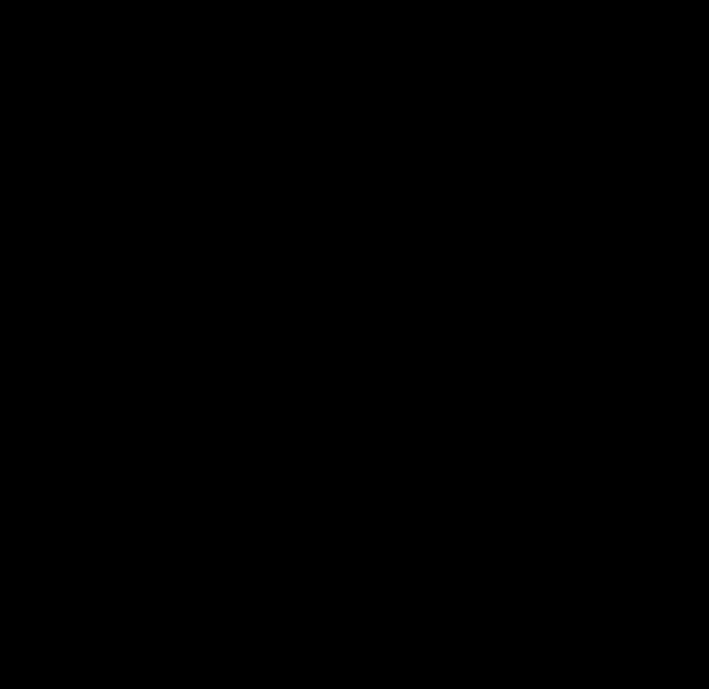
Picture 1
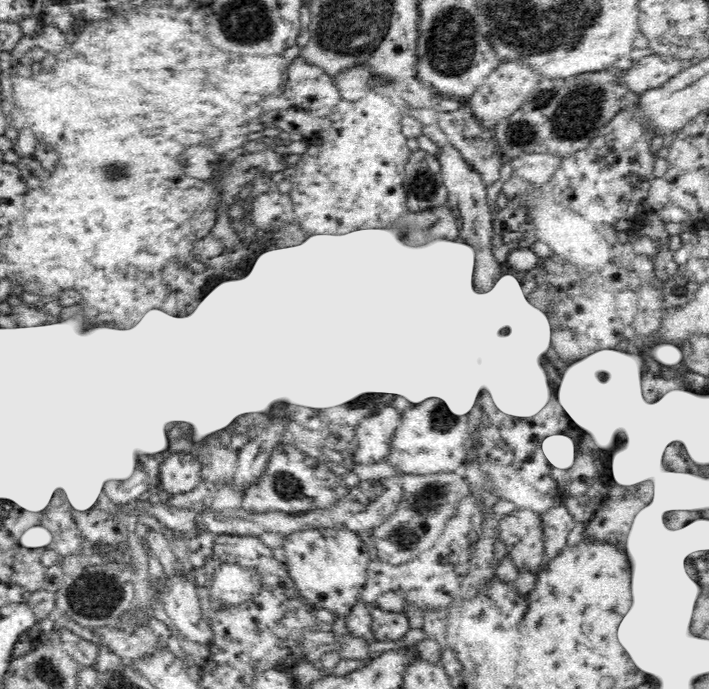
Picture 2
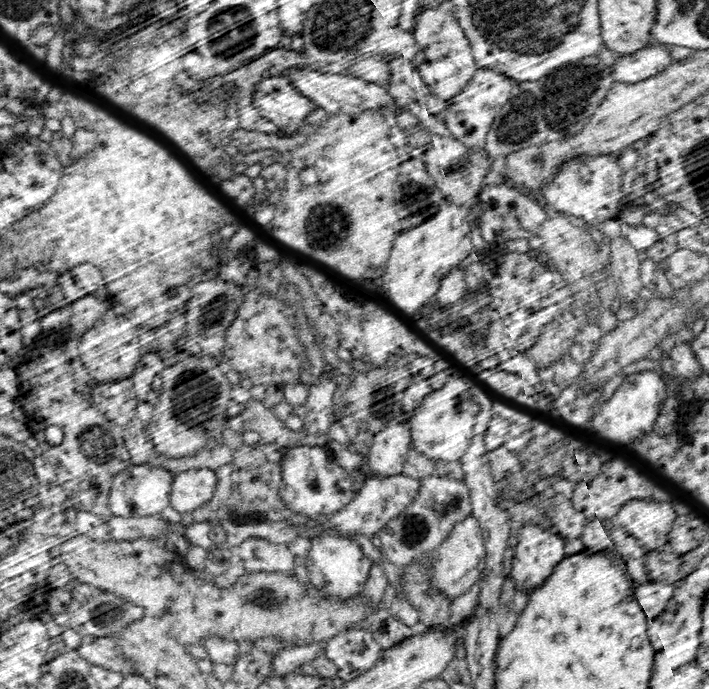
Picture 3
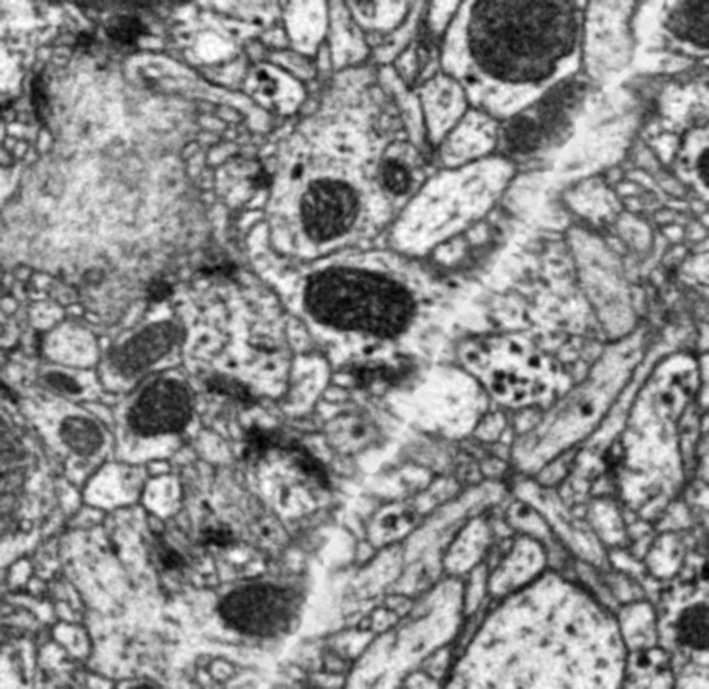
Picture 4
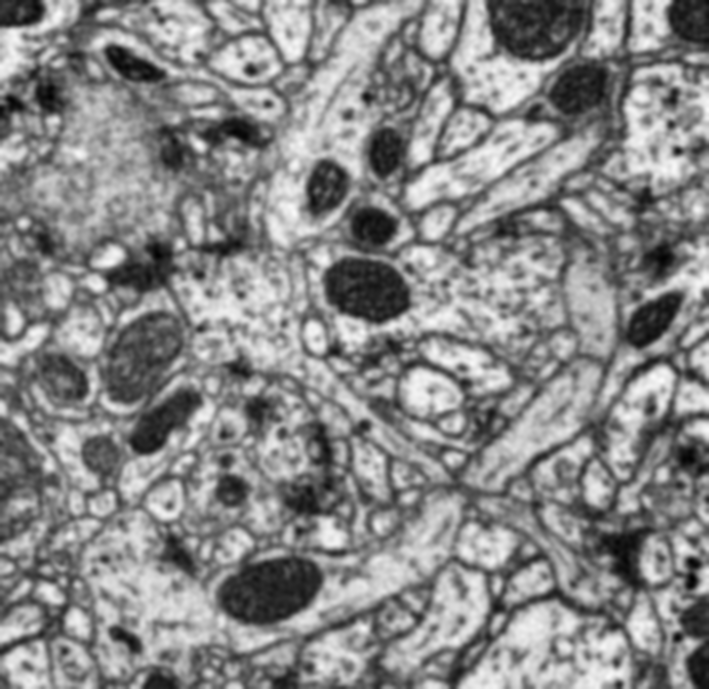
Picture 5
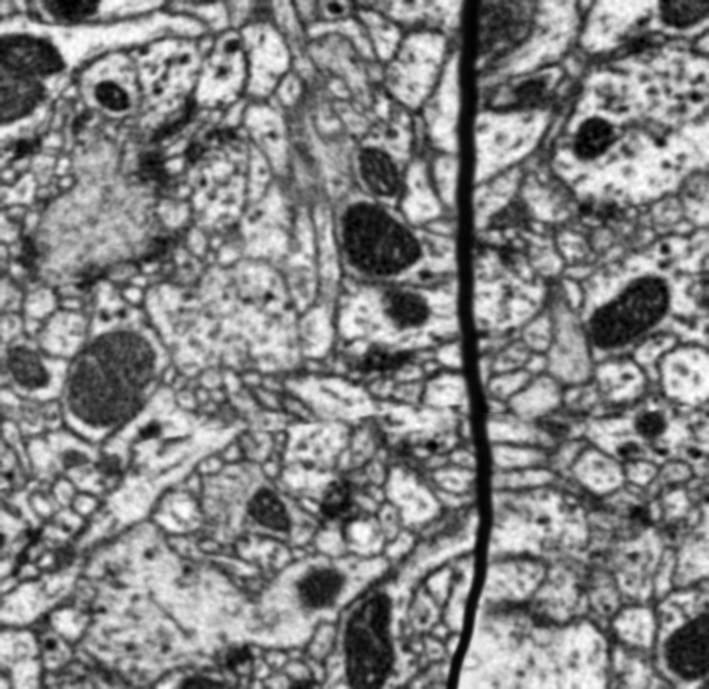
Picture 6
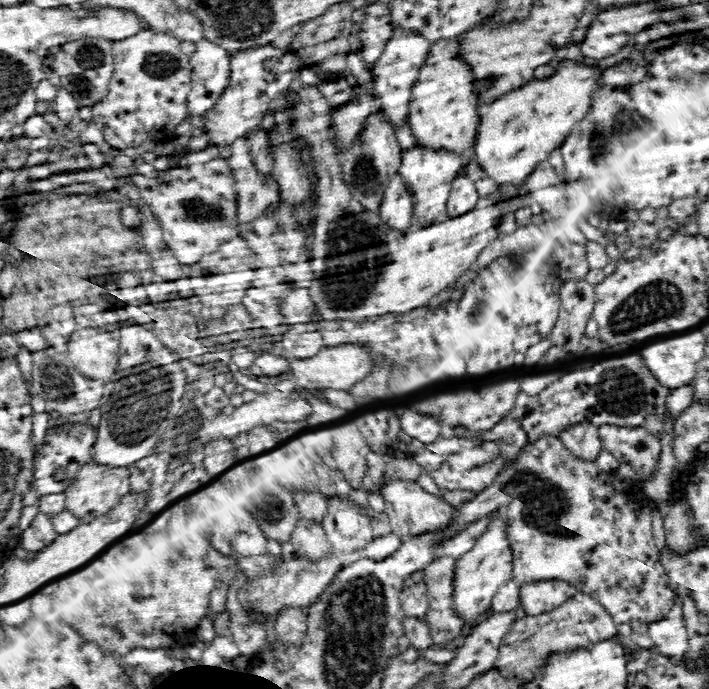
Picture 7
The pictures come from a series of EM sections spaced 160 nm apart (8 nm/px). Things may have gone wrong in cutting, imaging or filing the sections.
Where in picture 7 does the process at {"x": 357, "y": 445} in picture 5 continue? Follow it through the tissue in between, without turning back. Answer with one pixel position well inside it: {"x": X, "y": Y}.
{"x": 410, "y": 509}

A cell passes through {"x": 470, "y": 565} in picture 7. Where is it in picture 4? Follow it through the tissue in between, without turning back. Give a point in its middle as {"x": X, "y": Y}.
{"x": 379, "y": 674}

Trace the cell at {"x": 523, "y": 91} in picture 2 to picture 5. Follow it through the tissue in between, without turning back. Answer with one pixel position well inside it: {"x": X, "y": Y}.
{"x": 468, "y": 127}

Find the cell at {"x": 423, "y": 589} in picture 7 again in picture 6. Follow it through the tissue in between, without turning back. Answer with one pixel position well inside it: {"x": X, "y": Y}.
{"x": 424, "y": 613}

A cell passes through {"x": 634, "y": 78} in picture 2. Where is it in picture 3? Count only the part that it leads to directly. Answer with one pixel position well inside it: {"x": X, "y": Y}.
{"x": 633, "y": 68}

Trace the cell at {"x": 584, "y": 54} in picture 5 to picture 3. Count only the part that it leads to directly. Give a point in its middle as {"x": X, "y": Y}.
{"x": 629, "y": 9}

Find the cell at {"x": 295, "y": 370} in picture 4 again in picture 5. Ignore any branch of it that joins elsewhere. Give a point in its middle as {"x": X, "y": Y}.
{"x": 314, "y": 336}

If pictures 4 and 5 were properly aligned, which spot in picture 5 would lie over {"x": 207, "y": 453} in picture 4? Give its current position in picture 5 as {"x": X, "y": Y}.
{"x": 221, "y": 441}

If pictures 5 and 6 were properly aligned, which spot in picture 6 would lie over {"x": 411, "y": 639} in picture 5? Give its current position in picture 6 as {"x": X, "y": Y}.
{"x": 429, "y": 638}

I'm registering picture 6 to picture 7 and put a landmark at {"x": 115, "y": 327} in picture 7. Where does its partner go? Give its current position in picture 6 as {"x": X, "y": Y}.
{"x": 87, "y": 304}

